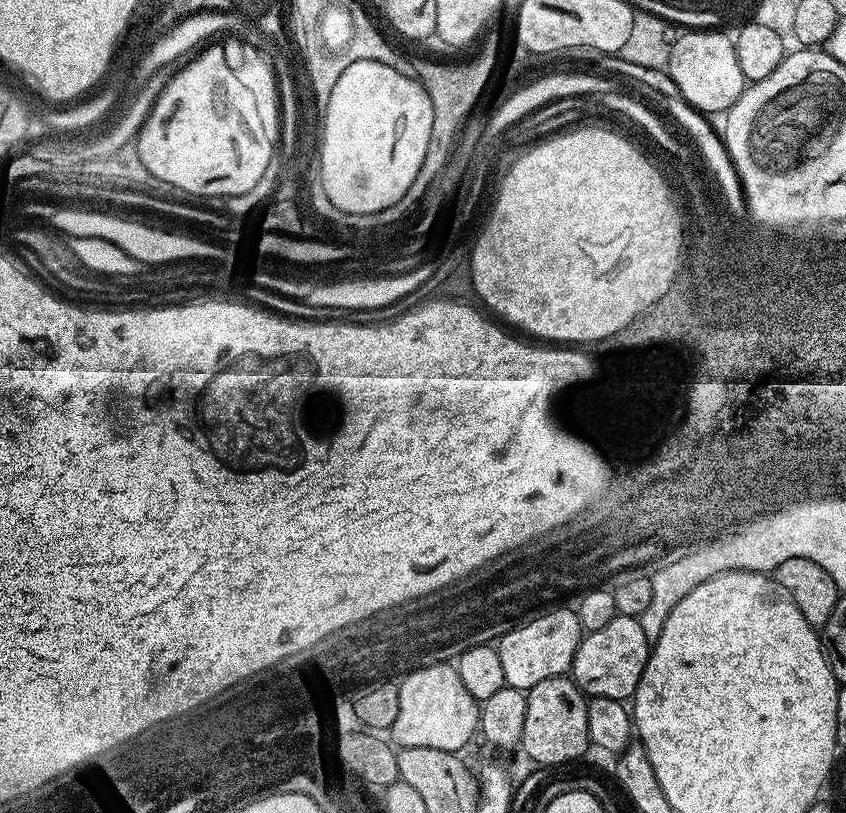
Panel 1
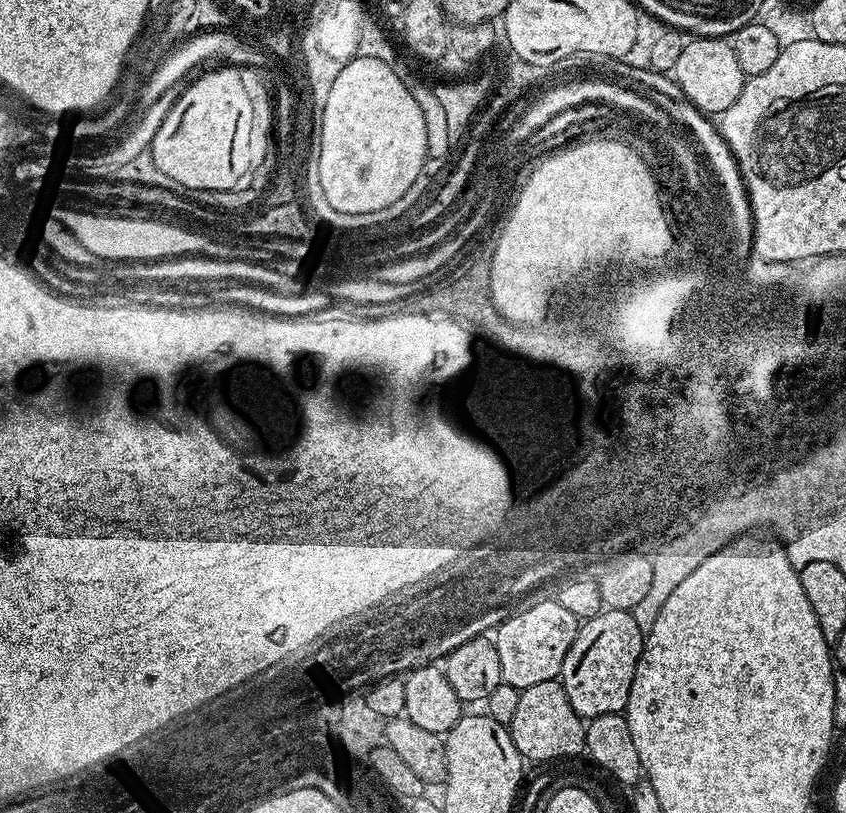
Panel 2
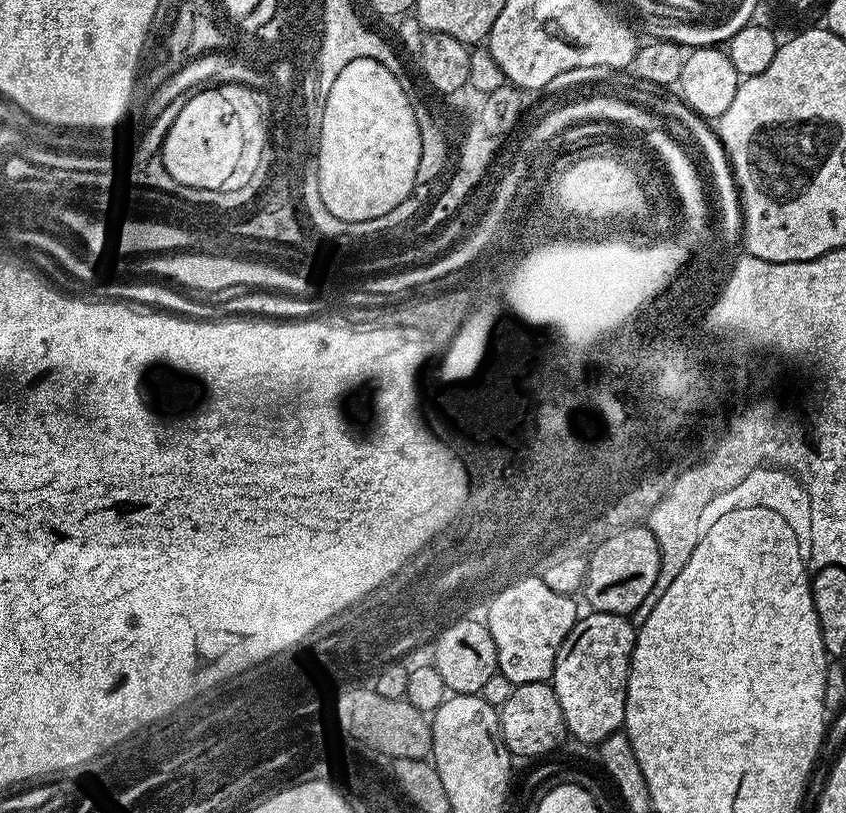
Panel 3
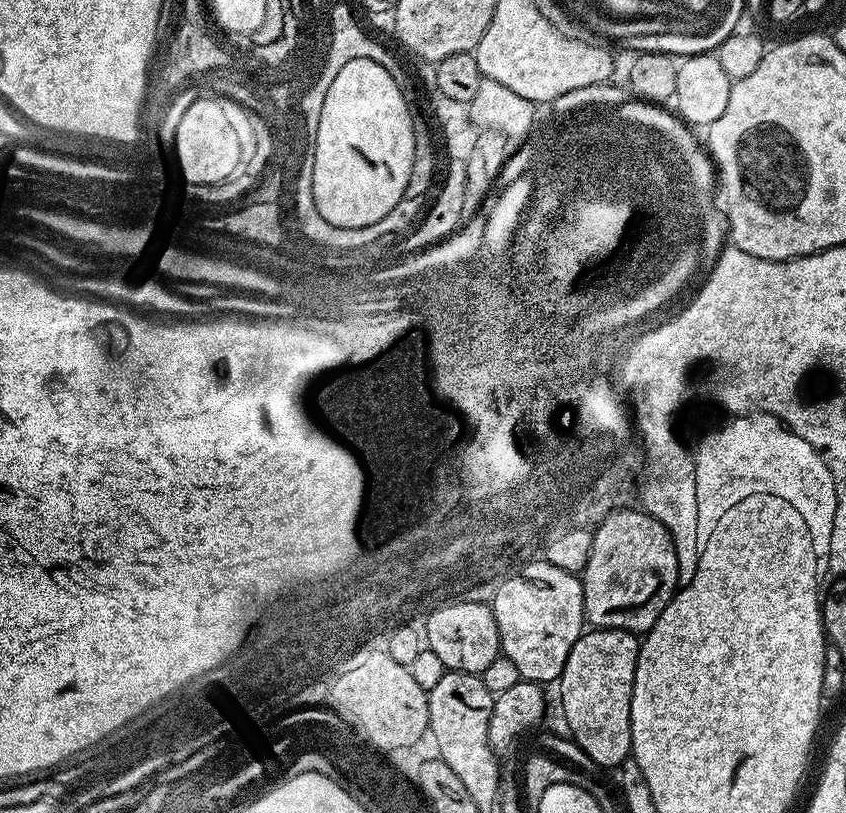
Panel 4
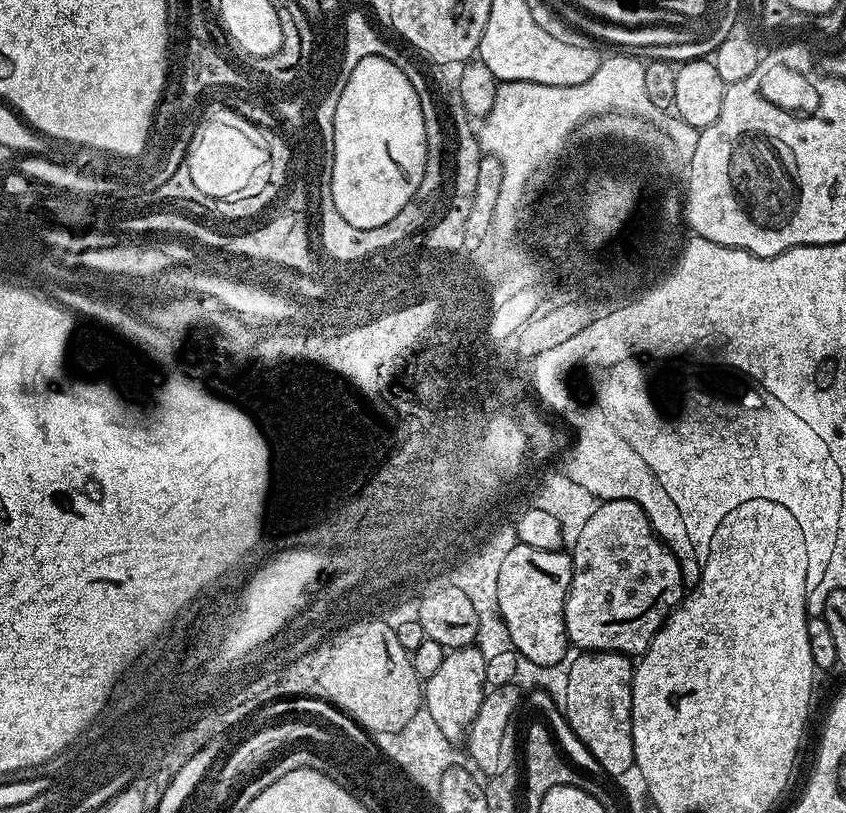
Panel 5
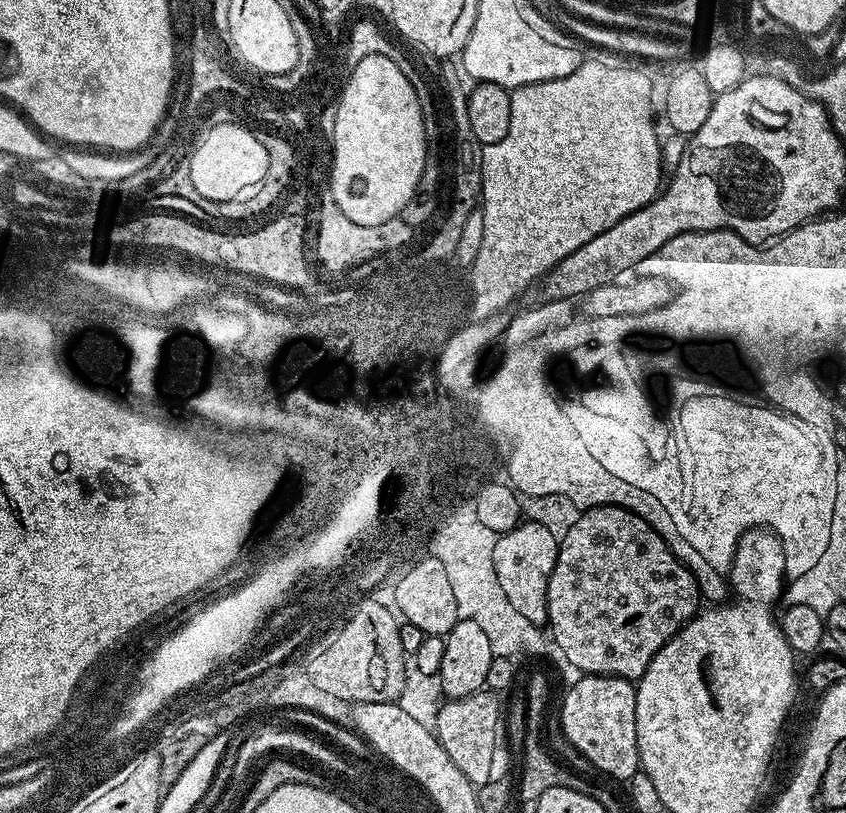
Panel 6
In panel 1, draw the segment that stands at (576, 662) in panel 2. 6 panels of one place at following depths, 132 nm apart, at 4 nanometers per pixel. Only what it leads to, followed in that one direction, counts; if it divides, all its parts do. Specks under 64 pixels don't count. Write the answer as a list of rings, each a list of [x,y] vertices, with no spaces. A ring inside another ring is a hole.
[[[618,614],[613,620],[606,622],[602,630],[587,633],[581,639],[570,669],[571,679],[575,680],[585,697],[631,701],[644,673],[649,651],[650,642],[642,630],[639,619]]]

